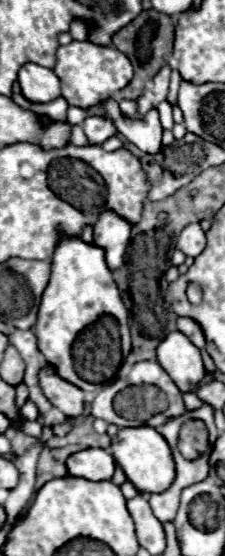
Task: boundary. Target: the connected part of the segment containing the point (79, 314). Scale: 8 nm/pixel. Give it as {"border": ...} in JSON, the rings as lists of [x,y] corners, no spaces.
{"border":[[[60,236],[56,244],[56,252],[52,256],[52,276],[42,294],[38,322],[34,330],[38,336],[38,348],[44,354],[46,362],[50,362],[64,380],[93,394],[95,393],[94,384],[82,380],[76,374],[70,348],[78,333],[92,323],[92,318],[96,318],[100,310],[108,310],[108,314],[116,314],[116,320],[120,326],[122,356],[126,358],[132,350],[128,324],[130,313],[120,298],[120,290],[112,278],[112,270],[108,268],[104,260],[104,250],[96,244],[84,242],[80,236]]]}

